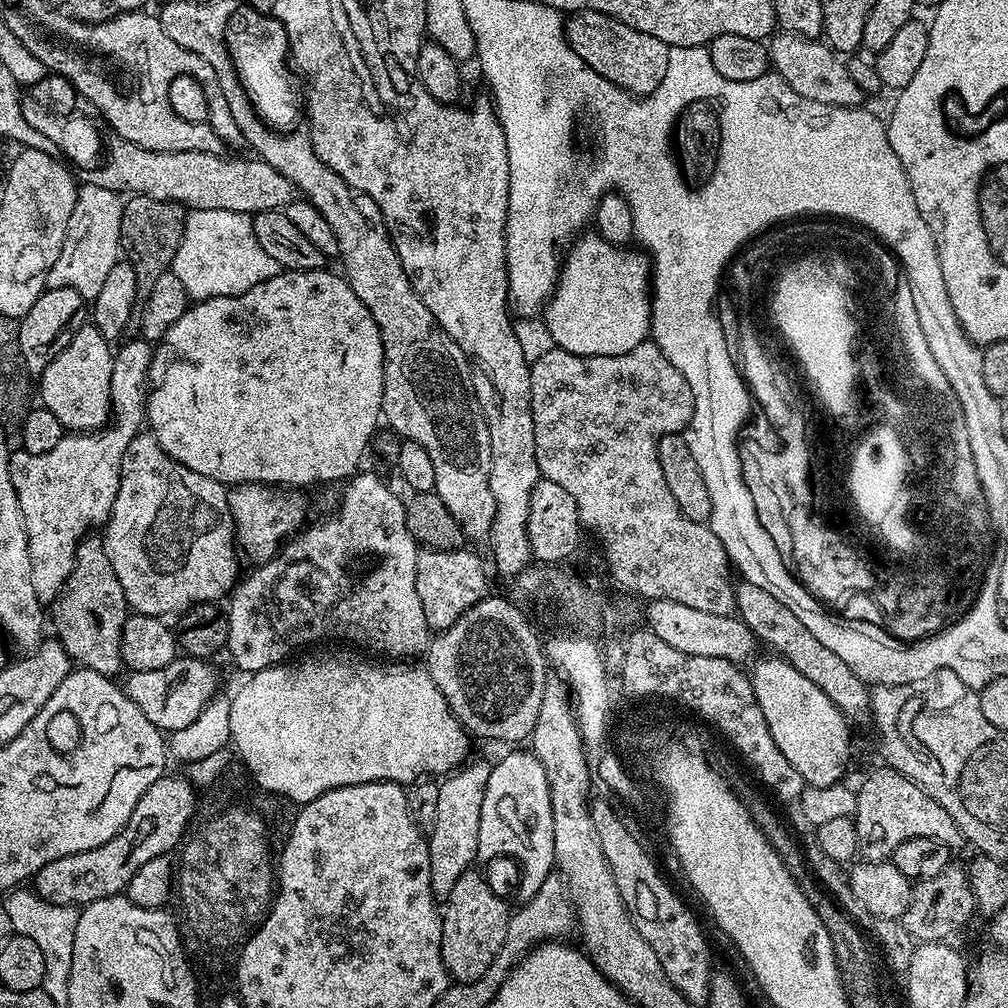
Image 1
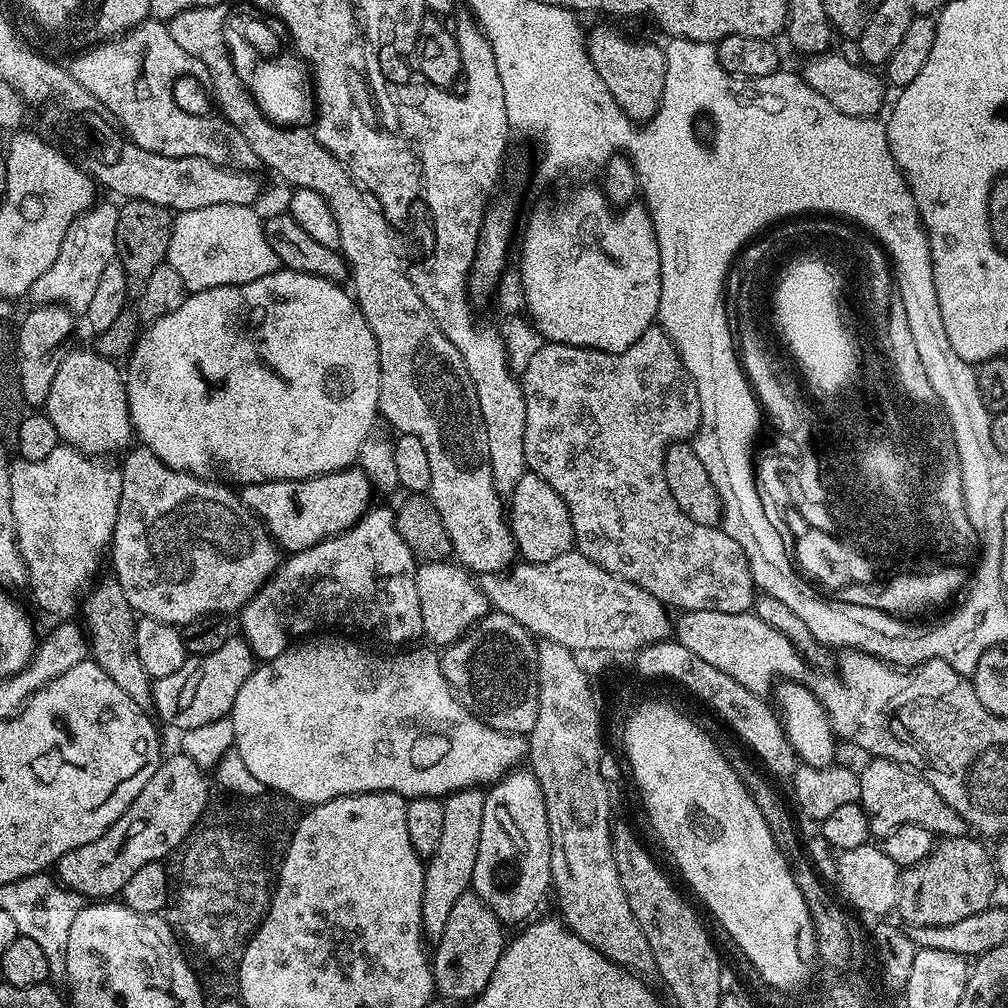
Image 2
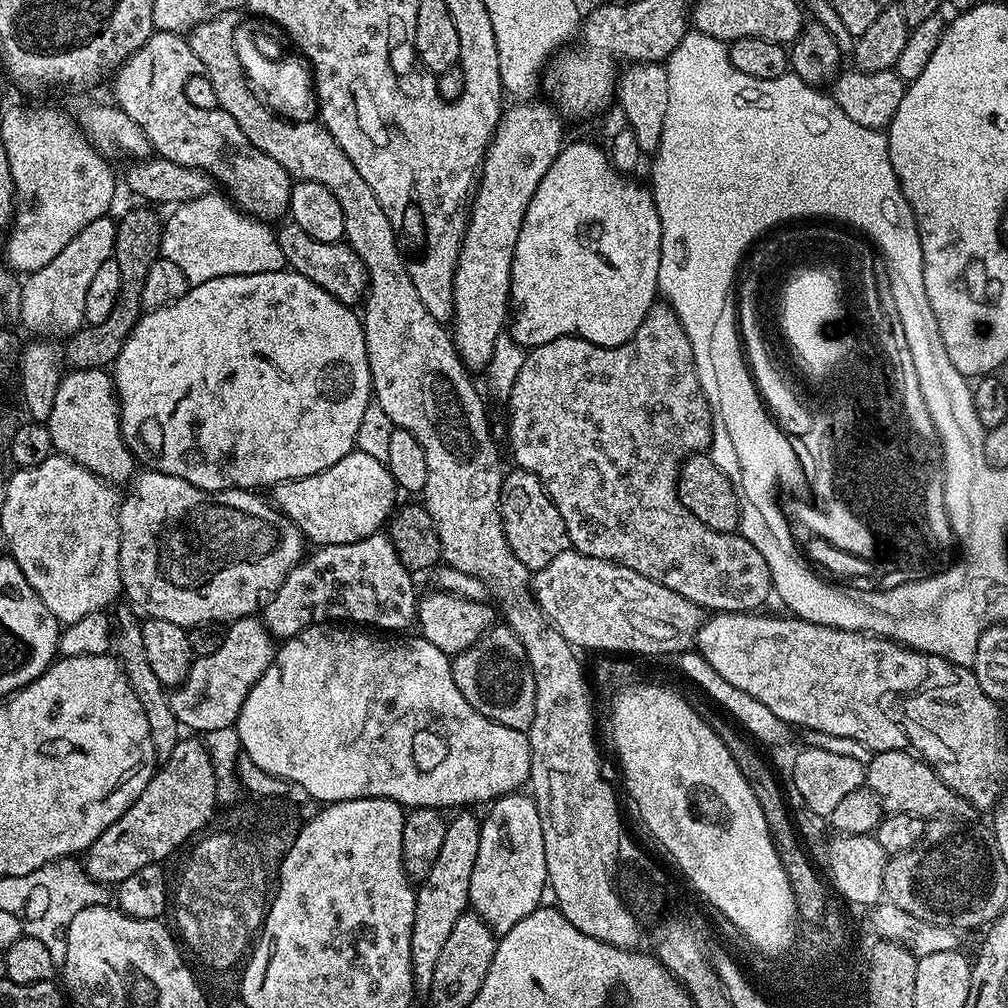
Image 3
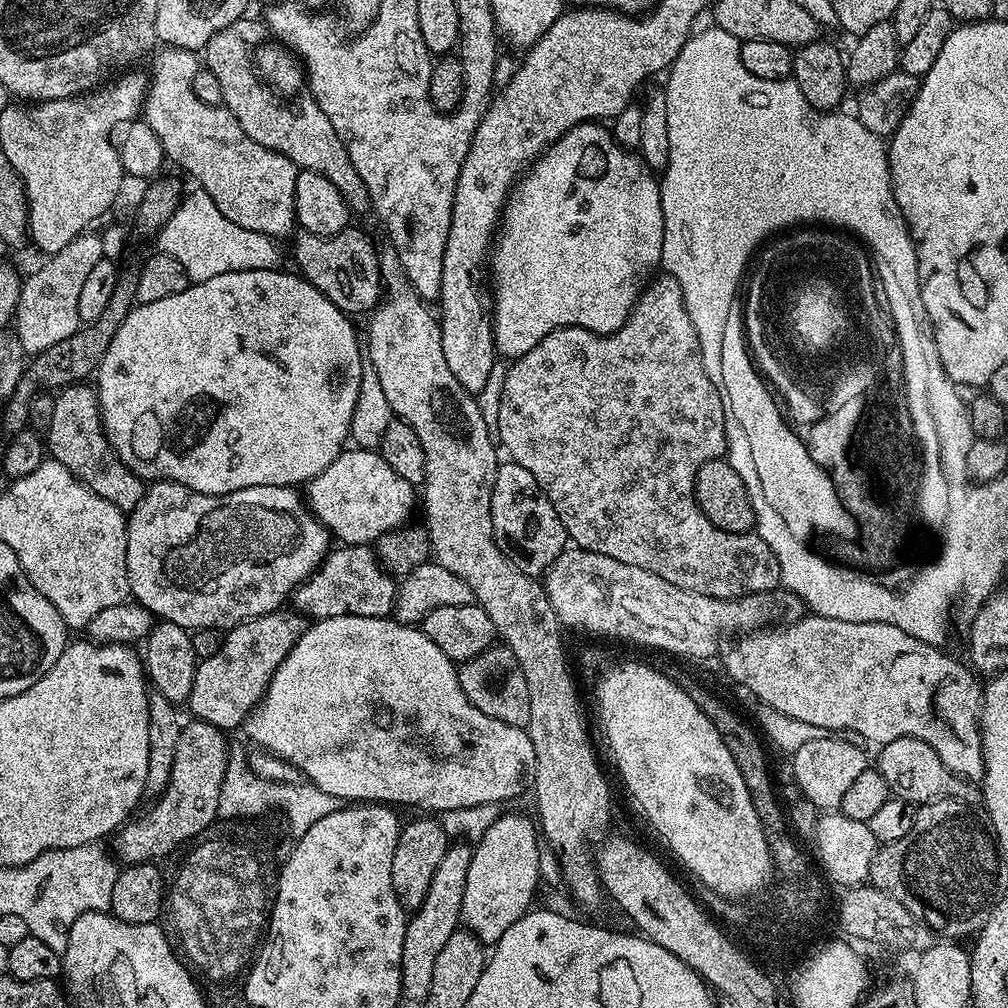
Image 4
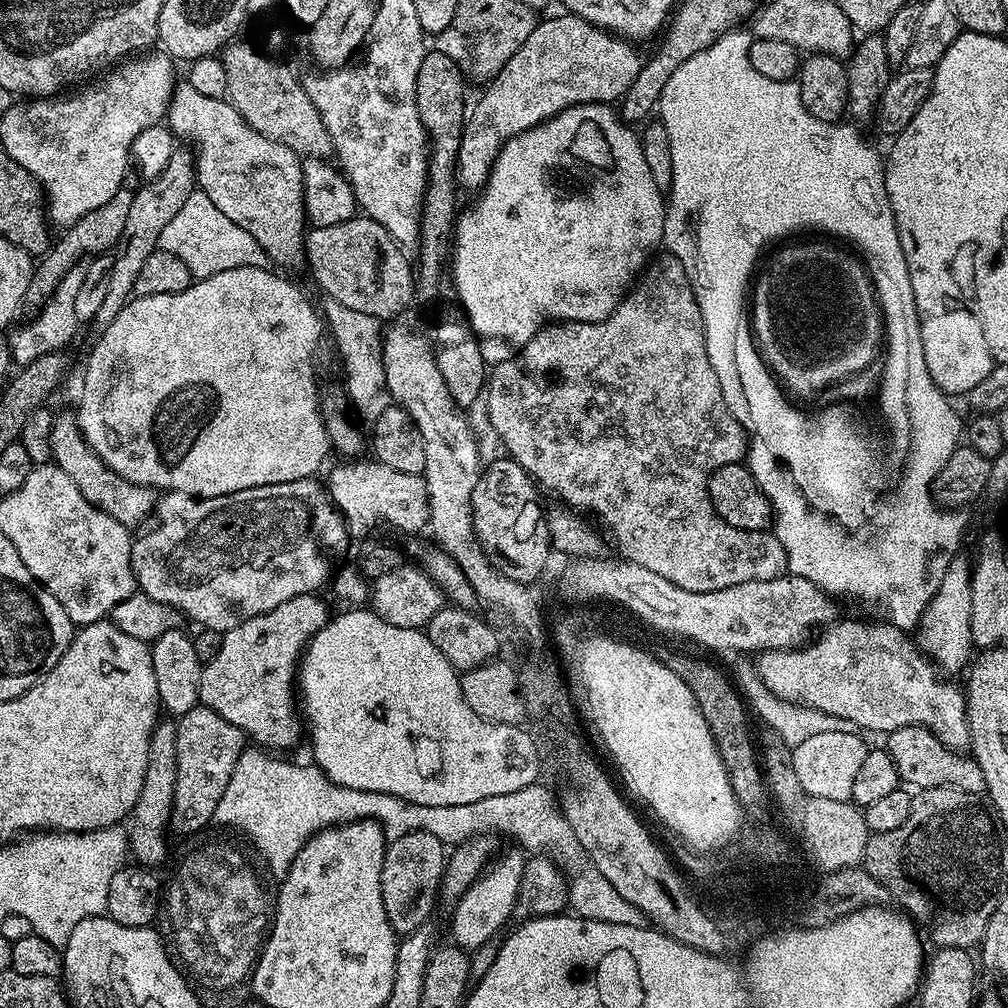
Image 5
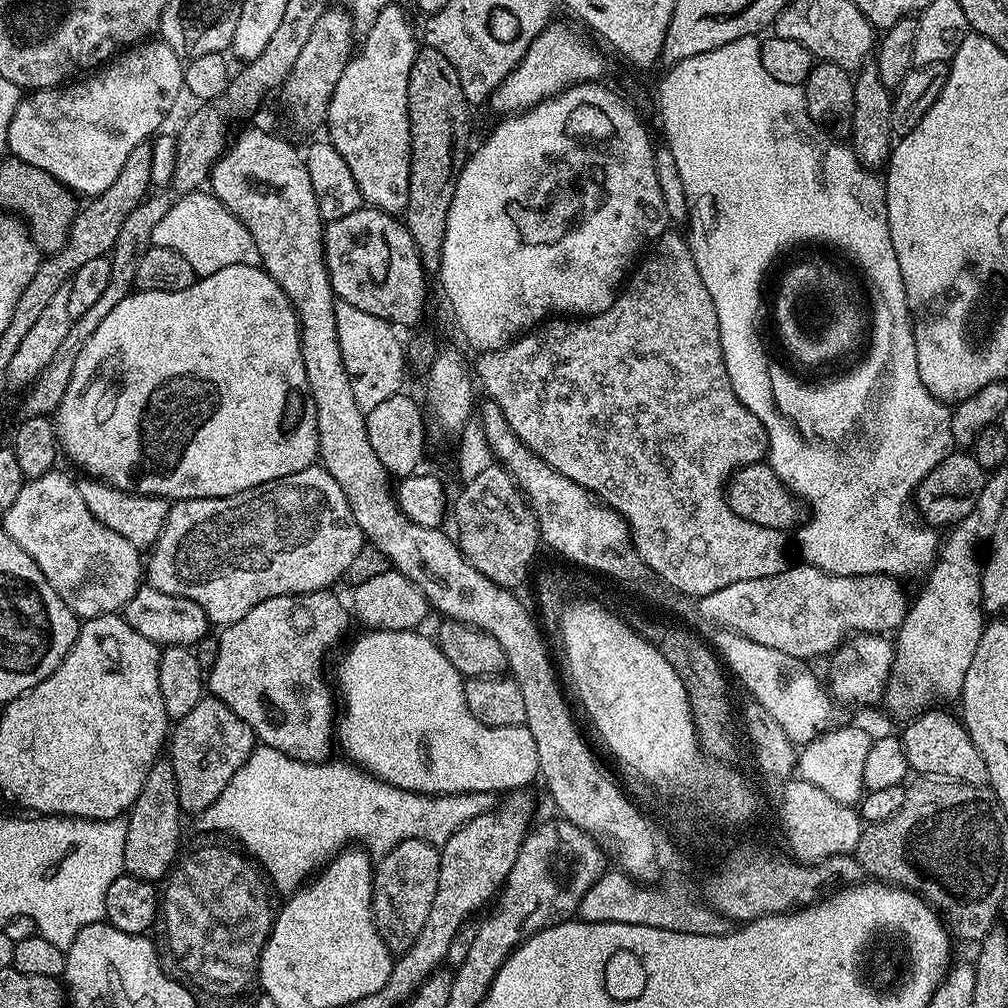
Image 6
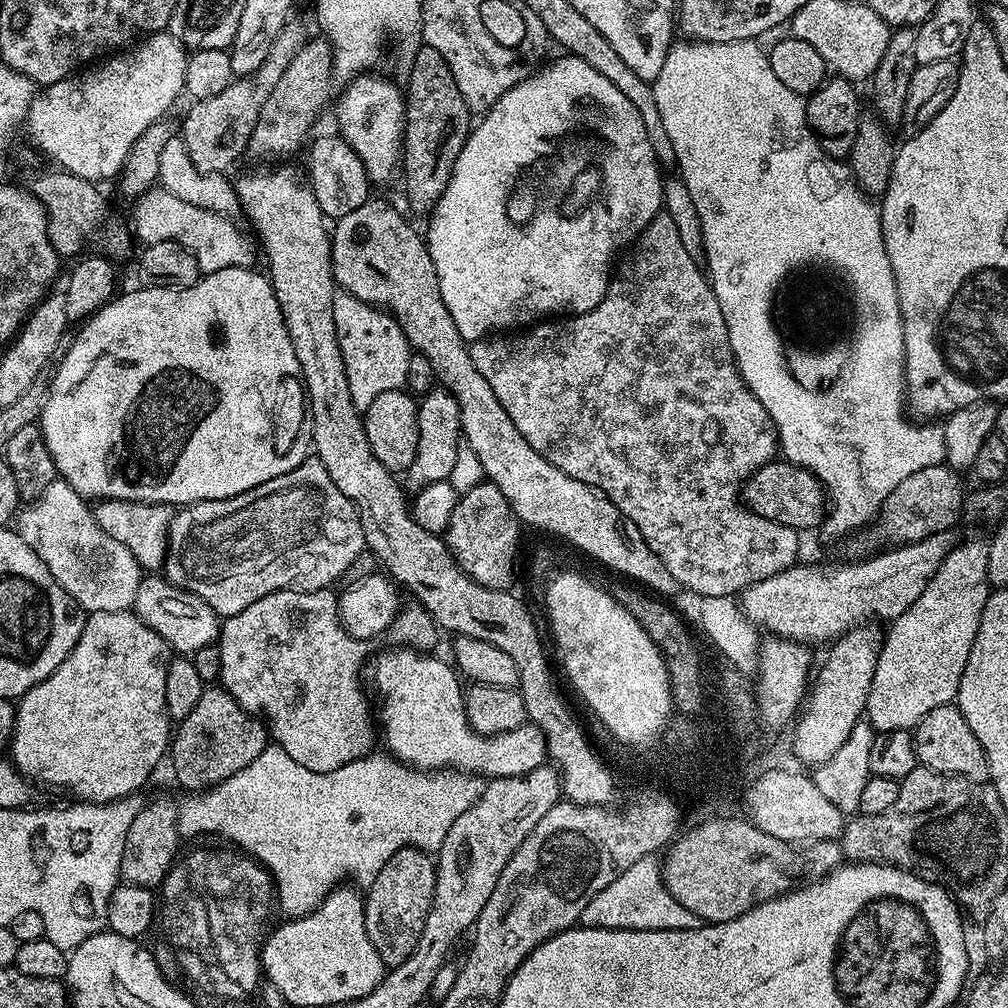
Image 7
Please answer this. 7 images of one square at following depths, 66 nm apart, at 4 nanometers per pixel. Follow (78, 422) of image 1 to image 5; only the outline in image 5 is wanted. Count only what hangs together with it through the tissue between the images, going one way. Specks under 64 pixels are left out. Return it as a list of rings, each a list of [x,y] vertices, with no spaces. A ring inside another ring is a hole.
[[[71,411],[56,416],[52,431],[52,460],[59,468],[66,470],[66,474],[70,474],[70,482],[82,490],[82,498],[86,498],[86,502],[97,504],[103,512],[110,514],[110,518],[122,522],[122,526],[130,530],[139,529],[139,524],[155,513],[157,489],[130,482],[122,478],[122,474],[114,474],[114,470],[107,468],[102,458],[98,458],[96,451],[86,442],[80,424]]]

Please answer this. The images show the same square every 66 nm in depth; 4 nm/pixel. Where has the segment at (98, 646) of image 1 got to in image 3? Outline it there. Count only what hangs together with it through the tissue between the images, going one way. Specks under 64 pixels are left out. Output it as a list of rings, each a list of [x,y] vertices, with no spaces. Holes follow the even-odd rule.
[[[131,607],[119,608],[115,609],[117,610],[116,616],[114,612],[116,623],[114,652],[124,667],[124,673],[128,676],[138,702],[142,702],[142,710],[146,713],[146,723],[150,725],[150,742],[154,742],[154,754],[157,761],[163,762],[166,758],[170,758],[170,754],[174,754],[174,746],[178,746],[182,738],[182,726],[172,709],[169,689],[165,688],[162,682],[158,682],[154,670],[150,670],[150,662],[146,662],[146,646],[142,646],[142,630],[140,629],[141,617]]]

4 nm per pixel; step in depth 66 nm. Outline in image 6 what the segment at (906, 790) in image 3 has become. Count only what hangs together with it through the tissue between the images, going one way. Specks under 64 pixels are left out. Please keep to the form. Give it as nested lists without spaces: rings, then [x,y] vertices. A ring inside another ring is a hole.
[[[925,710],[919,716],[909,719],[902,731],[900,741],[906,754],[906,762],[913,773],[924,778],[943,778],[958,784],[988,784],[986,762],[978,754],[978,746],[970,738],[959,719],[954,720],[944,712]]]

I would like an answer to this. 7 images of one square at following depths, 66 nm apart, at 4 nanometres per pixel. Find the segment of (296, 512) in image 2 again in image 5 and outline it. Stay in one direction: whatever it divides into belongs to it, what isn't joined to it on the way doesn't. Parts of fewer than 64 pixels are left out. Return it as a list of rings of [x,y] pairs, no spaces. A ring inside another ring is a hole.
[[[369,458],[365,464],[356,464],[360,462],[340,462],[336,469],[329,474],[326,479],[328,494],[332,498],[336,509],[340,511],[340,517],[344,519],[344,525],[347,526],[349,533],[353,537],[360,536],[364,538],[369,535],[368,532],[375,526],[376,520],[381,520],[384,524],[389,524],[392,528],[397,528],[400,532],[420,532],[429,527],[430,518],[430,498],[423,476],[414,474],[401,474],[398,470],[390,470],[390,466],[377,462]]]

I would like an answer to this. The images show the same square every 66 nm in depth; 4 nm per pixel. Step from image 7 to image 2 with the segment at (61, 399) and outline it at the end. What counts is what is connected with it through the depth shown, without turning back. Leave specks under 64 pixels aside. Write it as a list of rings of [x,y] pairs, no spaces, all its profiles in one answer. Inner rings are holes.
[[[281,270],[266,274],[266,278],[258,278],[254,282],[214,286],[210,290],[191,293],[182,306],[178,306],[178,310],[151,321],[141,331],[127,364],[128,409],[132,431],[139,443],[152,451],[166,466],[179,472],[189,472],[200,480],[219,482],[225,486],[261,484],[271,480],[308,480],[311,476],[351,468],[357,463],[362,442],[366,442],[372,432],[380,411],[378,342],[374,338],[374,330],[370,330],[370,322],[366,322],[362,310],[356,304],[355,295],[337,281],[301,272]]]

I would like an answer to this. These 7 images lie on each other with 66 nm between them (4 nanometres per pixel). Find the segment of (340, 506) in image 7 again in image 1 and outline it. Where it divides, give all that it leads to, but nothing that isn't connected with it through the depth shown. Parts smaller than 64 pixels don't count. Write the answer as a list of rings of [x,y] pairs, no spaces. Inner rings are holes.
[[[138,434],[130,442],[130,446],[126,446],[126,454],[122,458],[122,474],[120,475],[118,494],[114,498],[114,506],[111,514],[108,515],[108,522],[103,525],[102,539],[106,550],[106,558],[110,558],[110,566],[114,566],[114,574],[118,574],[118,582],[122,582],[122,594],[126,594],[129,609],[141,616],[168,618],[171,617],[171,612],[173,614],[186,612],[194,604],[211,604],[223,601],[235,589],[242,576],[238,548],[234,543],[234,525],[228,505],[228,488],[214,478],[206,478],[206,474],[194,474],[194,470],[182,466],[182,462],[170,458],[170,454],[166,454],[162,450],[162,446],[157,442],[156,437],[151,434]]]

